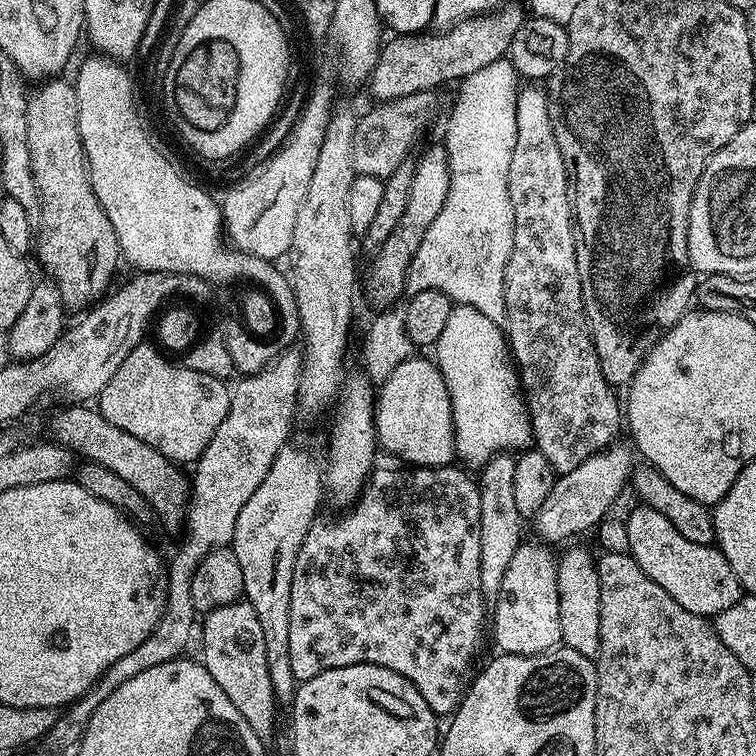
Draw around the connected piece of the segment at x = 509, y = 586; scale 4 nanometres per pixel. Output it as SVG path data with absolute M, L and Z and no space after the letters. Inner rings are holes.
M544 542L521 543L506 566L500 596L494 601L496 617L490 620L490 636L496 639L501 653L510 656L536 656L539 652L553 651L561 643L558 606L557 553L551 552Z

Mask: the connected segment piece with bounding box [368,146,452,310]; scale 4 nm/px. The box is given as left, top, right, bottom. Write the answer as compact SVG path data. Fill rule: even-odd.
M447 147L428 148L420 156L420 161L415 161L414 175L412 178L412 189L410 190L410 202L406 202L406 214L402 214L400 225L386 238L383 246L371 257L372 269L368 272L368 300L376 310L388 310L396 304L395 300L399 296L405 295L405 284L407 282L407 272L410 270L411 260L414 258L415 251L418 250L419 243L422 242L423 235L434 222L442 206L448 201L448 191L452 182L452 171L448 168Z

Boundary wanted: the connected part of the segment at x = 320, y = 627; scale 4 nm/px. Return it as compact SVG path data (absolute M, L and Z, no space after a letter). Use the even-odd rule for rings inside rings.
M377 467L368 477L360 495L355 497L351 505L353 508L345 516L336 516L333 520L317 519L306 534L298 550L294 578L290 586L290 670L294 670L296 681L303 682L331 668L377 664L402 674L414 687L419 688L432 712L452 714L462 699L462 689L473 671L472 659L480 648L480 639L486 636L486 601L480 592L480 490L477 481L473 477L471 480L463 472L463 467L396 467L400 468Z

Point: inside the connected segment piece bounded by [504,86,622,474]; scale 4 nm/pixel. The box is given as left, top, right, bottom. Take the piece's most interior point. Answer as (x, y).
(574, 413)

